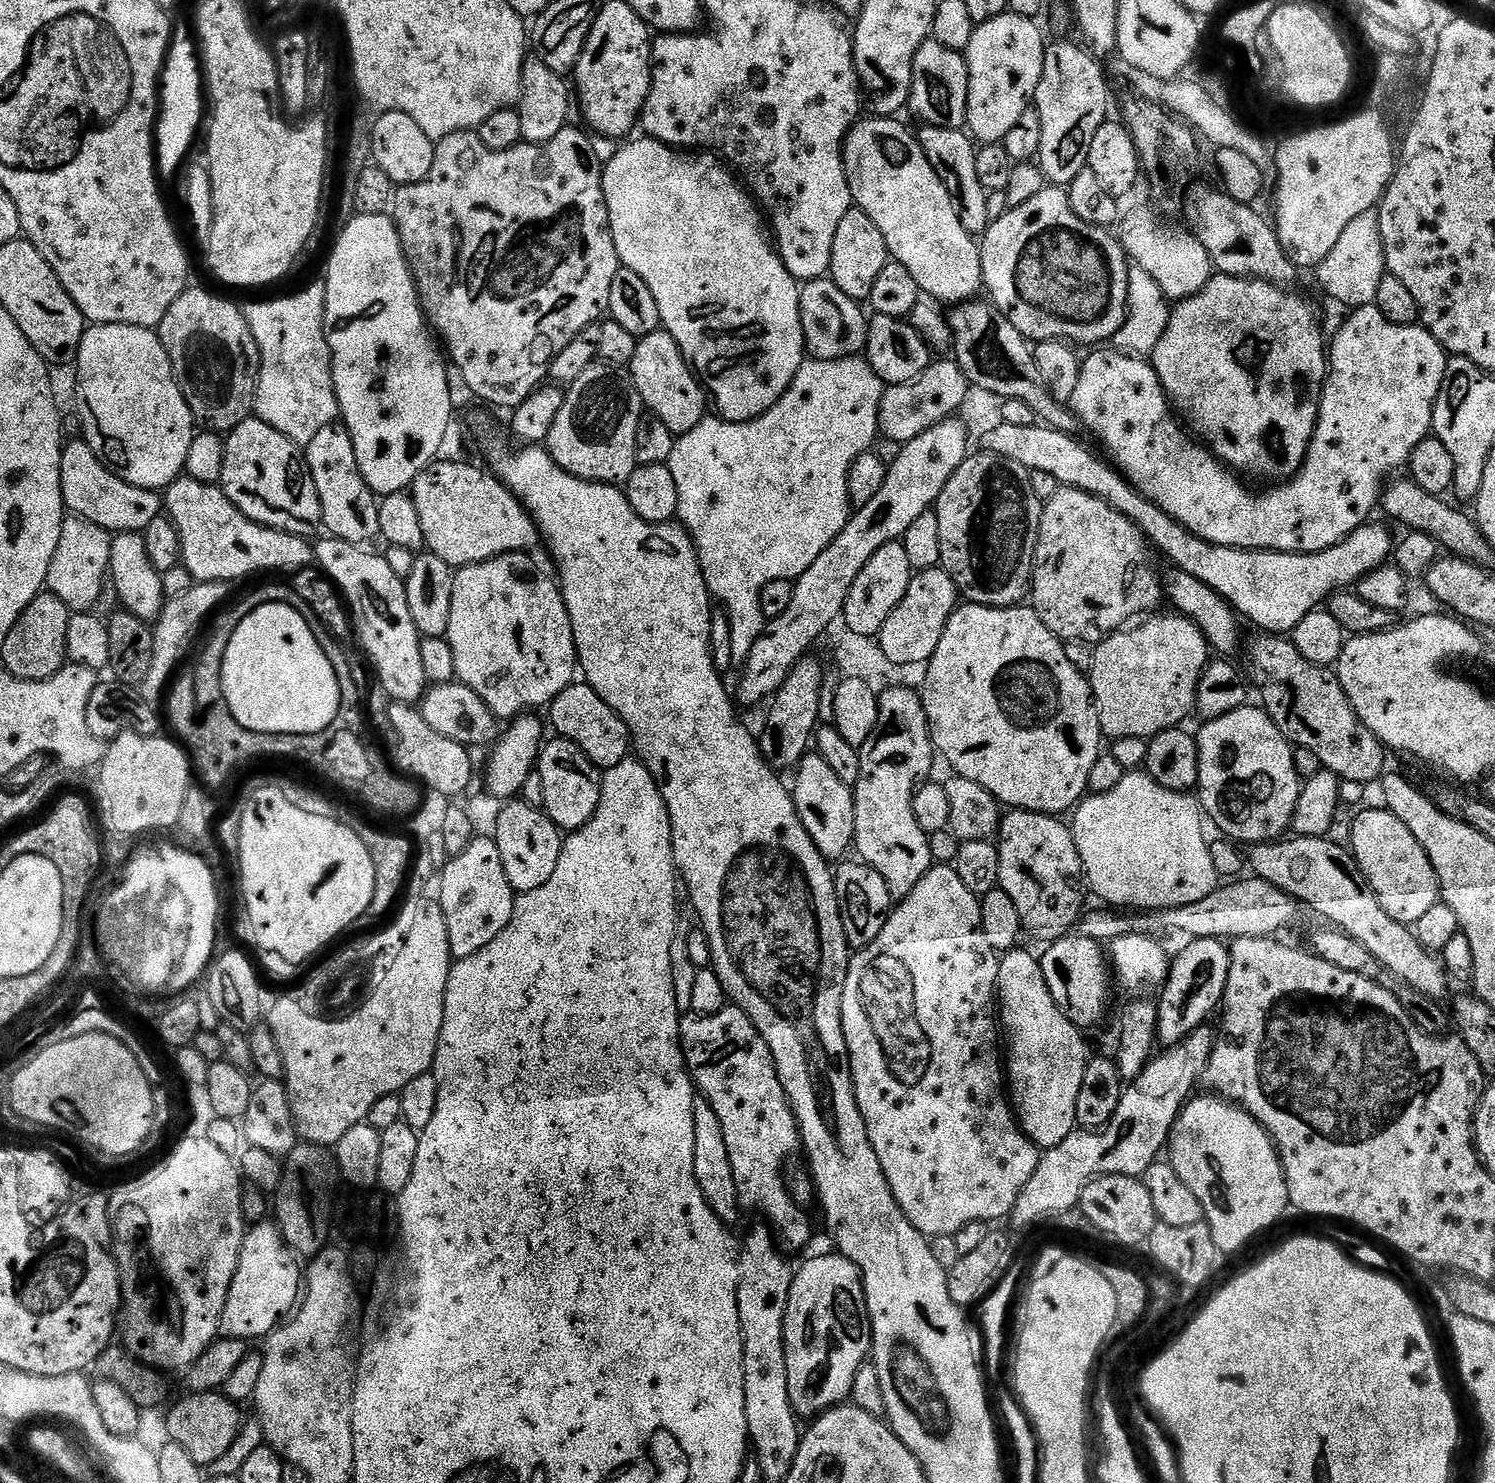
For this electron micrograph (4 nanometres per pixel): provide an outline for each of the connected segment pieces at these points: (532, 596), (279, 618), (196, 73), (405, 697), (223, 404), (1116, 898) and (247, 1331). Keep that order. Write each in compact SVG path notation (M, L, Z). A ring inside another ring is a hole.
M507 552L506 554L502 554L501 556L495 556L494 558L490 558L486 562L482 562L481 564L468 564L465 568L459 569L454 575L454 594L452 595L452 601L450 602L450 626L448 627L447 639L450 642L450 650L454 650L454 666L456 667L456 680L459 683L464 684L470 690L474 690L478 694L478 698L482 698L482 702L486 702L486 706L490 706L490 710L497 718L504 718L504 716L508 716L507 718L515 718L521 714L531 713L533 710L540 710L536 708L540 708L543 706L551 705L551 702L554 698L558 698L558 694L562 694L562 690L566 690L573 682L577 679L578 676L578 661L576 659L576 643L574 642L574 630L570 626L570 614L566 610L566 602L562 598L562 594L560 593L559 583L555 579L552 580L547 576L544 572L539 572L538 569L532 565L531 555L525 554L523 552Z
M266 603L242 619L230 638L222 666L224 683L223 703L246 730L269 732L275 736L290 734L318 734L334 722L340 709L340 691L334 666L318 646L314 630L306 622L304 613L289 604Z
M182 42L178 44L180 50L176 50L172 56L167 56L165 59L164 69L161 72L161 85L158 89L158 123L154 147L161 177L172 176L179 170L180 163L187 158L188 151L196 140L196 131L199 128L201 131L202 117L206 112L206 104L202 99L202 70L195 65L195 62L189 62L189 54L186 48L182 48Z
M323 539L315 541L315 563L342 593L350 609L358 640L360 636L359 647L375 679L376 676L380 679L389 701L415 705L424 699L429 683L426 670L422 667L422 637L414 626L414 618L410 618L405 581L400 580L398 574L394 574L390 562L386 562L386 558L379 551L368 552L372 550L345 540Z
M190 286L174 300L156 333L171 360L197 429L227 434L251 415L261 354L240 306Z
M1140 770L1125 774L1114 790L1085 795L1070 816L1072 837L1082 858L1087 887L1096 891L1100 899L1097 901L1120 910L1190 906L1190 902L1202 902L1206 894L1216 891L1218 877L1214 862L1210 862L1210 840L1204 837L1203 823L1202 809L1195 795L1166 790L1166 786L1154 782Z
M275 1223L253 1224L244 1233L238 1270L220 1319L220 1336L259 1341L279 1328L302 1296L302 1264ZM260 1336L260 1337L259 1337Z

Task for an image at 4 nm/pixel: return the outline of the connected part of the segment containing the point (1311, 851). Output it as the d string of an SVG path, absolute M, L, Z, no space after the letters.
M1294 836L1292 840L1288 839L1251 845L1246 852L1246 864L1251 875L1257 880L1270 882L1297 903L1316 908L1328 919L1325 921L1362 942L1378 958L1385 972L1392 973L1399 983L1443 1001L1450 977L1444 970L1441 957L1426 951L1418 942L1415 931L1386 914L1351 851L1341 844L1332 843L1327 837Z

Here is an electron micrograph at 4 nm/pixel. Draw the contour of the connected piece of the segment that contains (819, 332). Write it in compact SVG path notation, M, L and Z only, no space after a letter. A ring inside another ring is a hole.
M831 278L809 280L800 290L800 317L804 331L804 347L817 360L837 360L859 356L868 337L869 317L857 301L838 290Z

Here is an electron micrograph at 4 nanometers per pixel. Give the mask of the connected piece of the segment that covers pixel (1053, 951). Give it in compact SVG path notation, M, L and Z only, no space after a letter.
M1079 934L1061 936L1051 941L1039 957L1042 974L1046 974L1046 986L1058 1002L1058 1010L1070 1018L1081 1030L1096 1028L1108 1012L1108 991L1114 988L1114 976L1110 971L1110 960L1105 945L1096 940L1082 938Z

